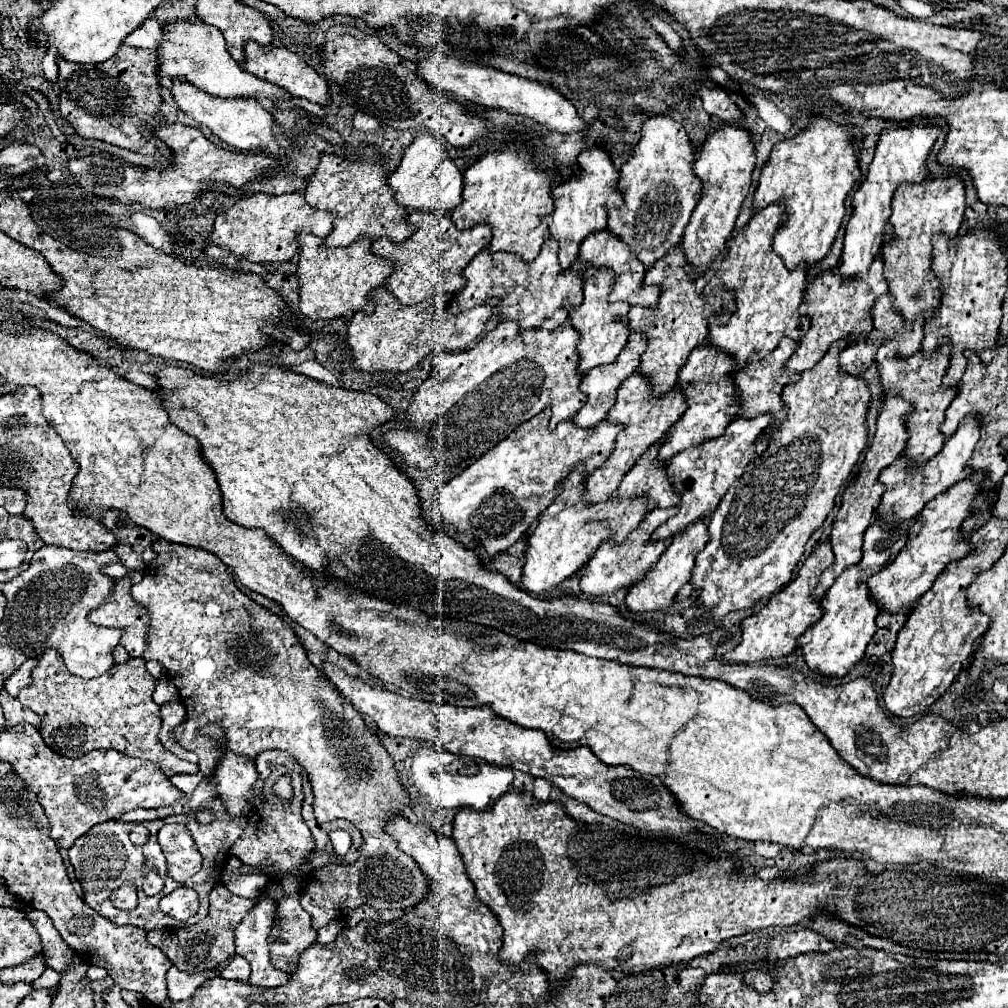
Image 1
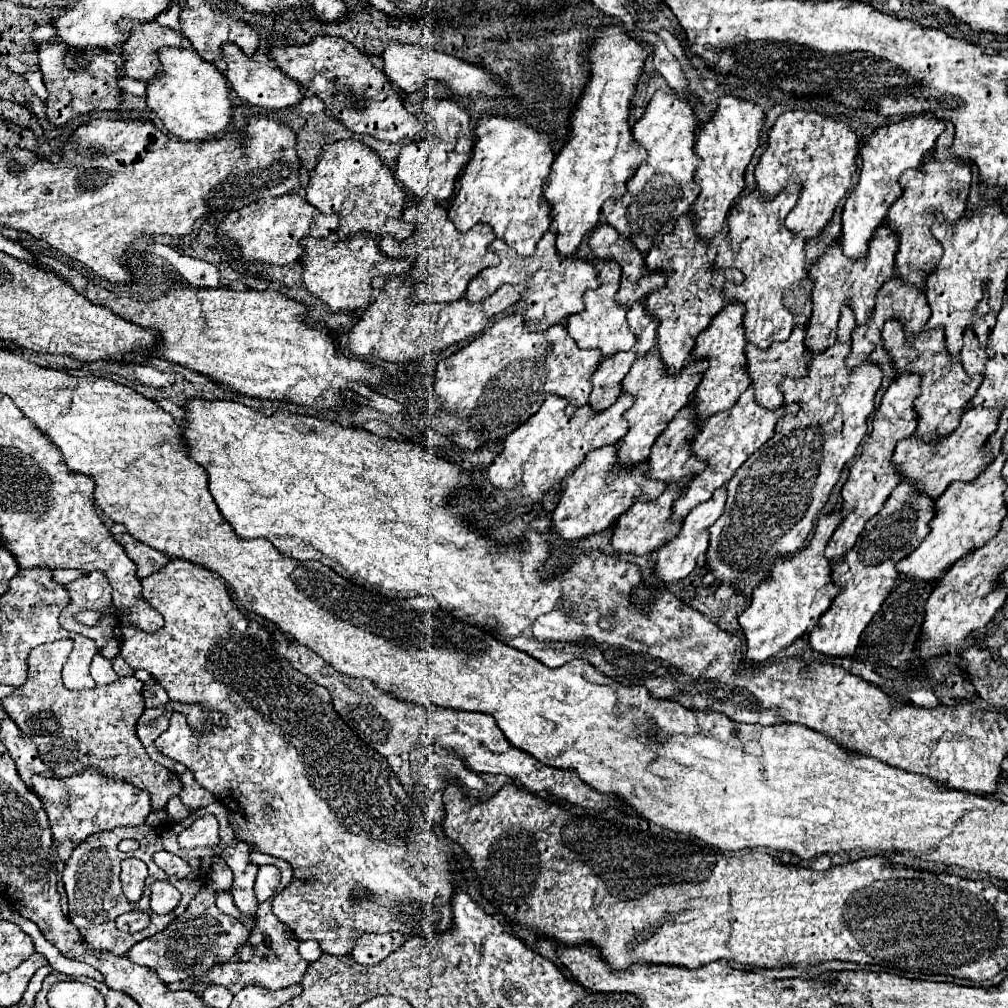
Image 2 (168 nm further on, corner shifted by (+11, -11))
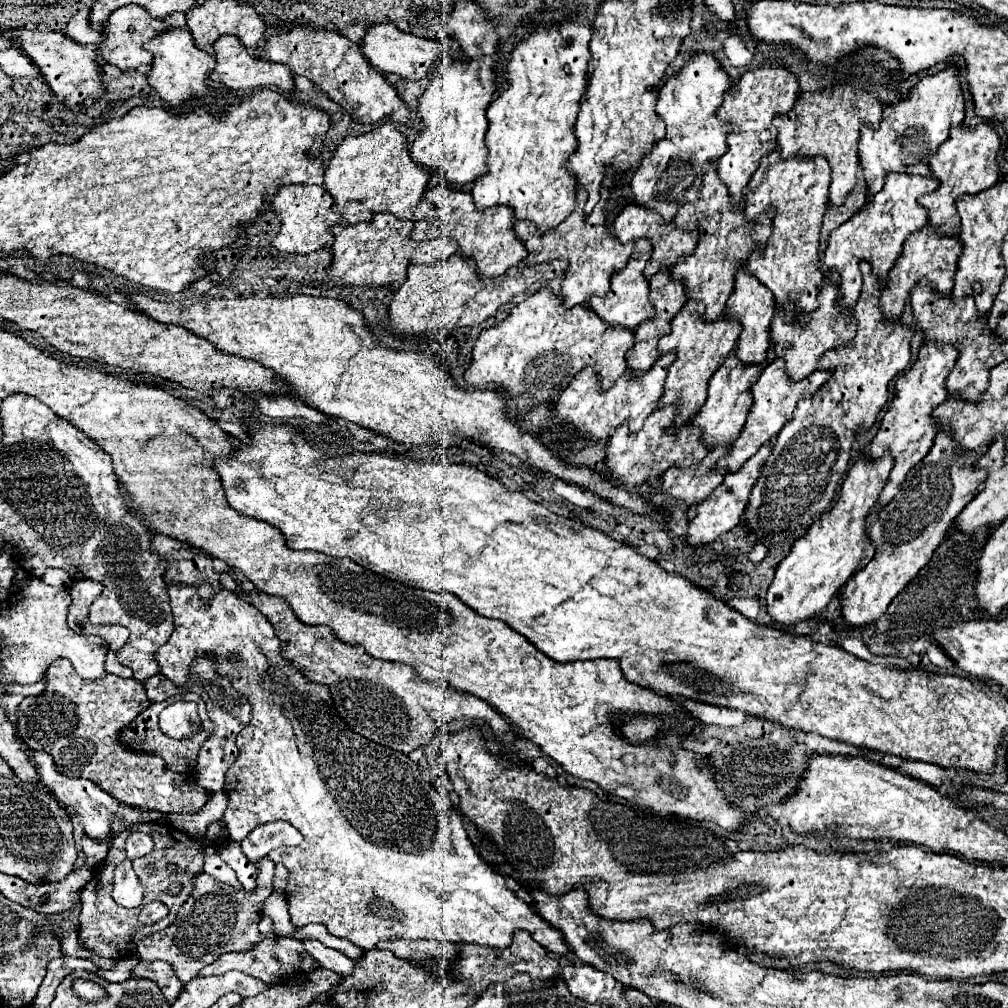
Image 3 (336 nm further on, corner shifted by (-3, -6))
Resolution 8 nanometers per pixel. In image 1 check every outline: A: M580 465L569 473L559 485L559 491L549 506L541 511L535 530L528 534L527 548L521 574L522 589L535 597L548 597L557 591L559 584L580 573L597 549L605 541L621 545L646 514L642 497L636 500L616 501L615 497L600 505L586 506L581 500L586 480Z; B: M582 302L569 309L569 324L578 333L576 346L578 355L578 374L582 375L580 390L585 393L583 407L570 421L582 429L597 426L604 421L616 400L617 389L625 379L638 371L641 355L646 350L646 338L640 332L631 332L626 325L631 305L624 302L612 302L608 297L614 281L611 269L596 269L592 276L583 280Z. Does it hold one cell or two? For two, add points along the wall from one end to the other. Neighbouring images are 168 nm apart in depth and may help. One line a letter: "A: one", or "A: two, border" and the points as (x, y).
A: one
B: two, border (631, 332), (612, 362), (604, 362), (592, 367), (582, 375)

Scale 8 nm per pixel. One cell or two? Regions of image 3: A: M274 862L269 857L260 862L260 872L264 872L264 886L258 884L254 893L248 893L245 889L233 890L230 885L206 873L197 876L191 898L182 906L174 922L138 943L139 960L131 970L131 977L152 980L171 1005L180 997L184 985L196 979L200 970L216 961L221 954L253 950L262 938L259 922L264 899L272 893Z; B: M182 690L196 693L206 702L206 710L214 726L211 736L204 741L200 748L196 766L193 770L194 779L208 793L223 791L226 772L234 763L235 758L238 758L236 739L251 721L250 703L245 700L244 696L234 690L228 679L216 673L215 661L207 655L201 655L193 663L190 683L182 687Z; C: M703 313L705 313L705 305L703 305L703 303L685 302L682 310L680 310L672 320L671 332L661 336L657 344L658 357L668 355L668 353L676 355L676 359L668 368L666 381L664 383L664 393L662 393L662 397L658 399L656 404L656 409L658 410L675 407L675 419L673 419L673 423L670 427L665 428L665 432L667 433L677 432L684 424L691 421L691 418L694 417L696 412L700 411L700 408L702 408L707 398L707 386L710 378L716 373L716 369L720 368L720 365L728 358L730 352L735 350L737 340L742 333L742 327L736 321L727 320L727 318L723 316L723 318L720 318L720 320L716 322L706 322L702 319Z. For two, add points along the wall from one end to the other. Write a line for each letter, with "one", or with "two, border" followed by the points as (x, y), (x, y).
A: two, border (139, 959), (148, 961), (160, 959), (166, 962), (172, 968), (177, 978), (184, 984)
B: one
C: one

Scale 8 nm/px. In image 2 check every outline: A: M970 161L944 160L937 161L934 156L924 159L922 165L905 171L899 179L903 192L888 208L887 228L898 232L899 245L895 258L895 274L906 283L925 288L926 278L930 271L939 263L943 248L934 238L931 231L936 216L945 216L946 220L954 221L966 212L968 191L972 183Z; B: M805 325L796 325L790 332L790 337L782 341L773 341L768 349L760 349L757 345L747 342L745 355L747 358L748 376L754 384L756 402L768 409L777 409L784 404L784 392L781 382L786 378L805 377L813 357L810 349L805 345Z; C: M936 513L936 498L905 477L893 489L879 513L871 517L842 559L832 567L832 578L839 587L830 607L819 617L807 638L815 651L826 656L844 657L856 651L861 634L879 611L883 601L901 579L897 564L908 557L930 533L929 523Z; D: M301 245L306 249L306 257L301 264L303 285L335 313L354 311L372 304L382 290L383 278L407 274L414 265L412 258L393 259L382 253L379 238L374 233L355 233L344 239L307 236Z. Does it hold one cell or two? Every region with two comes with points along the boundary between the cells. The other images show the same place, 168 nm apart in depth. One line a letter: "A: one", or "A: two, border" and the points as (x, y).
A: one
B: one
C: one
D: one

